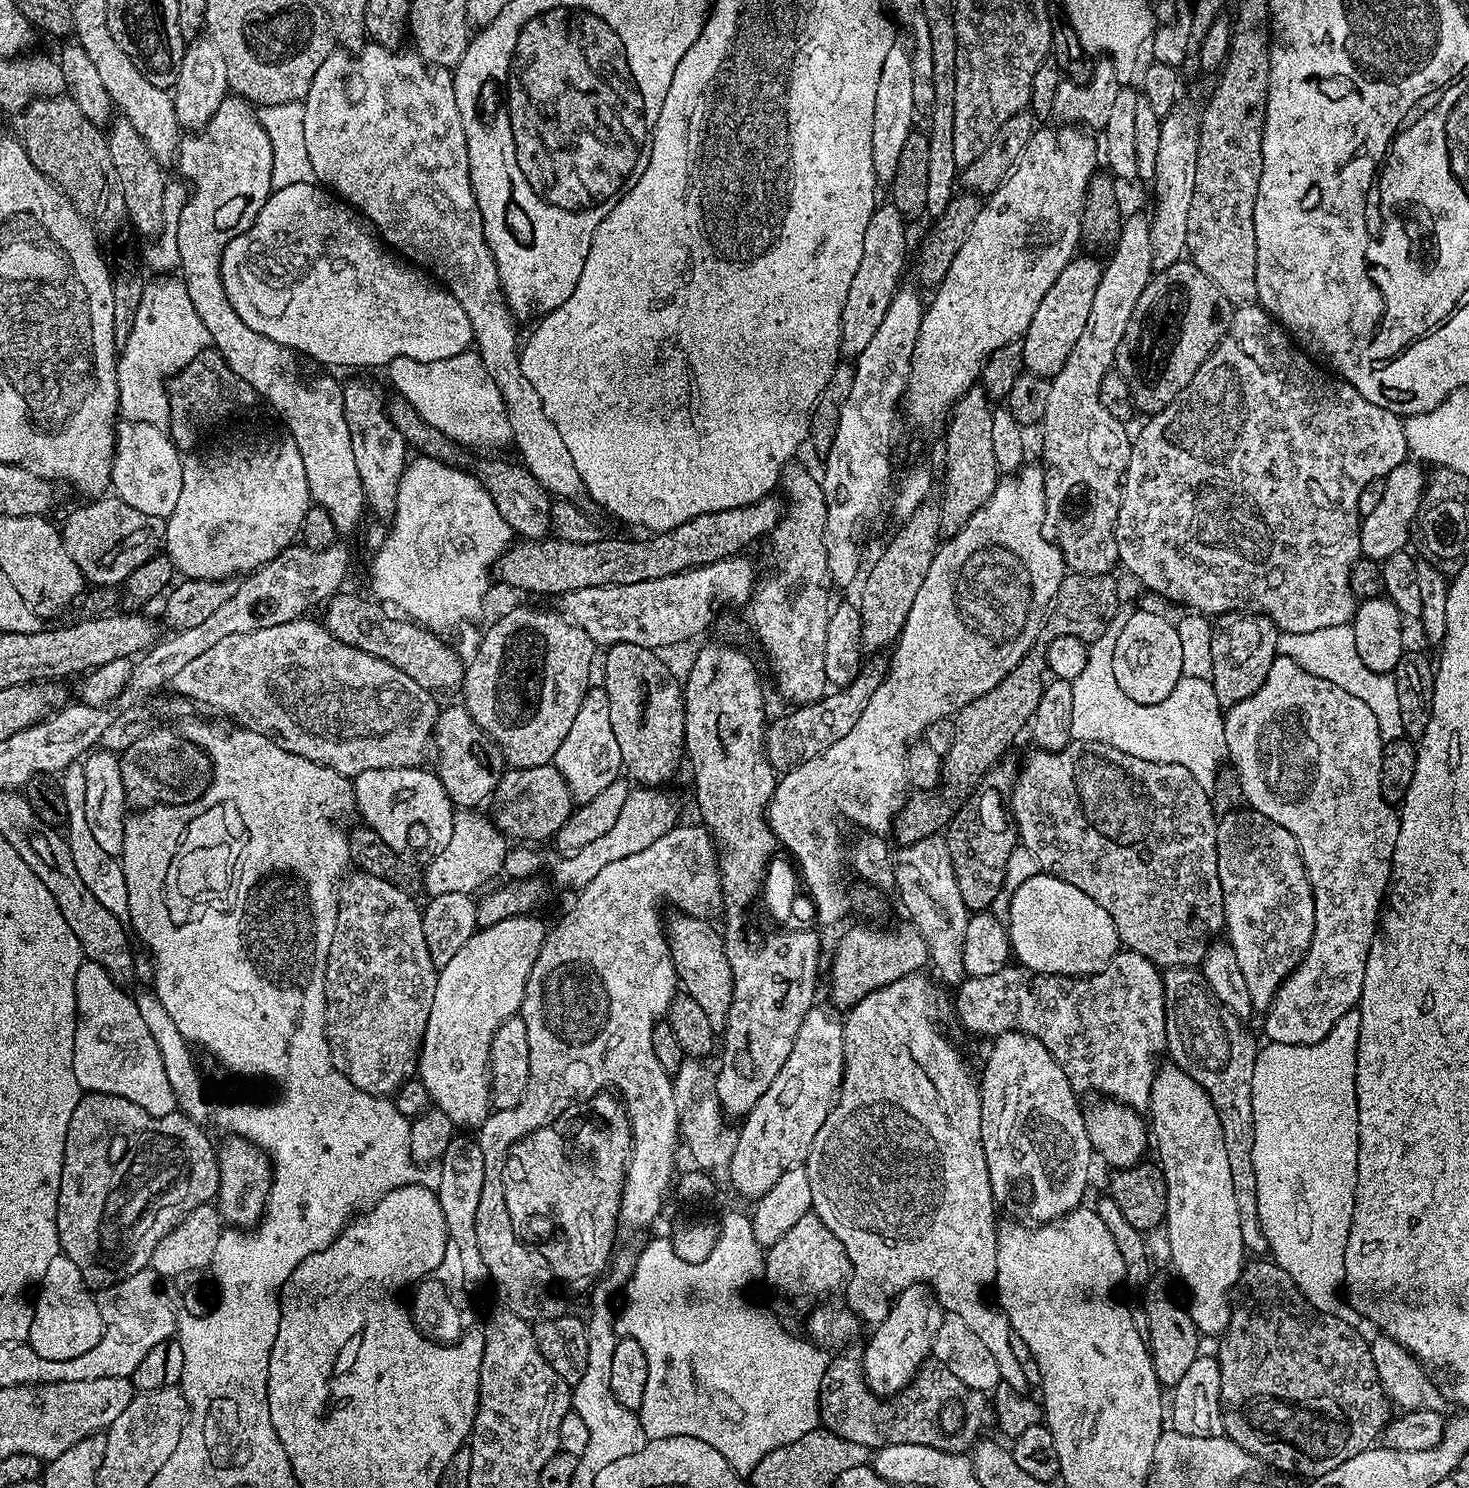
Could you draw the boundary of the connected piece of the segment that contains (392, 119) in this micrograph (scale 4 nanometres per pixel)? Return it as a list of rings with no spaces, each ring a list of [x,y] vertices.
[[[368,42],[355,54],[348,50],[333,50],[326,58],[326,62],[322,62],[322,66],[318,66],[318,74],[314,74],[314,78],[310,82],[308,95],[302,101],[304,106],[304,129],[306,130],[306,154],[310,154],[312,175],[325,189],[331,190],[345,204],[351,204],[355,211],[361,213],[365,221],[375,229],[379,239],[389,249],[395,250],[405,261],[427,270],[443,287],[447,288],[450,294],[454,294],[454,298],[458,298],[462,310],[466,310],[466,314],[470,318],[475,351],[479,353],[482,363],[490,374],[490,378],[494,380],[500,391],[501,400],[504,403],[505,418],[509,422],[510,434],[512,435],[511,443],[520,451],[519,463],[523,464],[529,474],[553,497],[583,497],[585,495],[584,483],[574,466],[575,459],[570,458],[570,450],[566,450],[566,442],[562,442],[562,434],[558,434],[558,426],[554,426],[550,414],[546,414],[546,406],[542,406],[542,398],[538,398],[538,390],[534,390],[534,386],[530,386],[530,382],[520,369],[518,340],[516,344],[518,321],[504,302],[504,294],[500,290],[500,279],[498,278],[496,263],[492,257],[490,246],[484,237],[482,214],[478,210],[478,202],[474,198],[474,190],[470,182],[466,130],[462,130],[462,114],[458,110],[458,102],[454,98],[453,73],[448,70],[433,70],[425,61],[420,59],[415,51],[404,51],[383,48],[380,44]]]

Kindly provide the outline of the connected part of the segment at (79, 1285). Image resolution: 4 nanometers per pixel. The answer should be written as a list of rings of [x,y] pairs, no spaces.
[[[61,1254],[51,1260],[50,1266],[46,1266],[46,1274],[40,1279],[38,1291],[40,1293],[34,1296],[30,1334],[26,1341],[38,1355],[47,1360],[69,1360],[78,1358],[82,1354],[86,1354],[86,1350],[94,1350],[94,1346],[98,1346],[104,1333],[100,1305],[97,1297],[84,1285],[84,1279],[78,1266],[74,1266],[74,1262],[70,1262],[70,1258]]]

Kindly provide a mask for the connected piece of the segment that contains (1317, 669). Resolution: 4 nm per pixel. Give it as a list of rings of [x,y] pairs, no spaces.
[[[1351,624],[1326,626],[1322,630],[1310,630],[1310,634],[1280,632],[1276,651],[1279,655],[1290,658],[1290,662],[1298,662],[1302,670],[1318,678],[1326,678],[1326,682],[1334,682],[1334,686],[1342,686],[1346,694],[1354,694],[1354,698],[1366,702],[1374,718],[1378,718],[1380,737],[1385,742],[1401,739],[1405,735],[1402,713],[1398,706],[1395,678],[1386,672],[1370,670],[1370,666],[1366,666],[1366,662],[1358,658],[1358,646],[1354,646],[1354,630]]]

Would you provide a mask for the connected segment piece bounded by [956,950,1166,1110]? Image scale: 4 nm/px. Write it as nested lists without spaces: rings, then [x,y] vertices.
[[[1127,950],[1117,951],[1116,956],[1110,958],[1110,962],[1105,968],[1089,976],[1059,976],[1058,974],[1035,972],[1023,966],[1009,966],[998,970],[998,974],[968,976],[959,981],[957,988],[960,989],[956,992],[956,1016],[960,1019],[960,1024],[966,1031],[973,1032],[976,1036],[988,1036],[987,1038],[995,1038],[1002,1035],[1003,1032],[1022,1031],[1027,1036],[1038,1038],[1038,1042],[1042,1042],[1042,1046],[1046,1046],[1046,1050],[1050,1050],[1054,1062],[1058,1062],[1058,1066],[1062,1066],[1070,1086],[1077,1094],[1100,1092],[1096,1094],[1116,1100],[1120,1104],[1125,1104],[1128,1108],[1147,1109],[1150,1102],[1150,1086],[1154,1082],[1158,1061],[1161,1059],[1161,1057],[1159,1058],[1160,1052],[1162,1056],[1166,1048],[1166,1006],[1164,1005],[1164,977],[1161,969],[1142,954]]]

